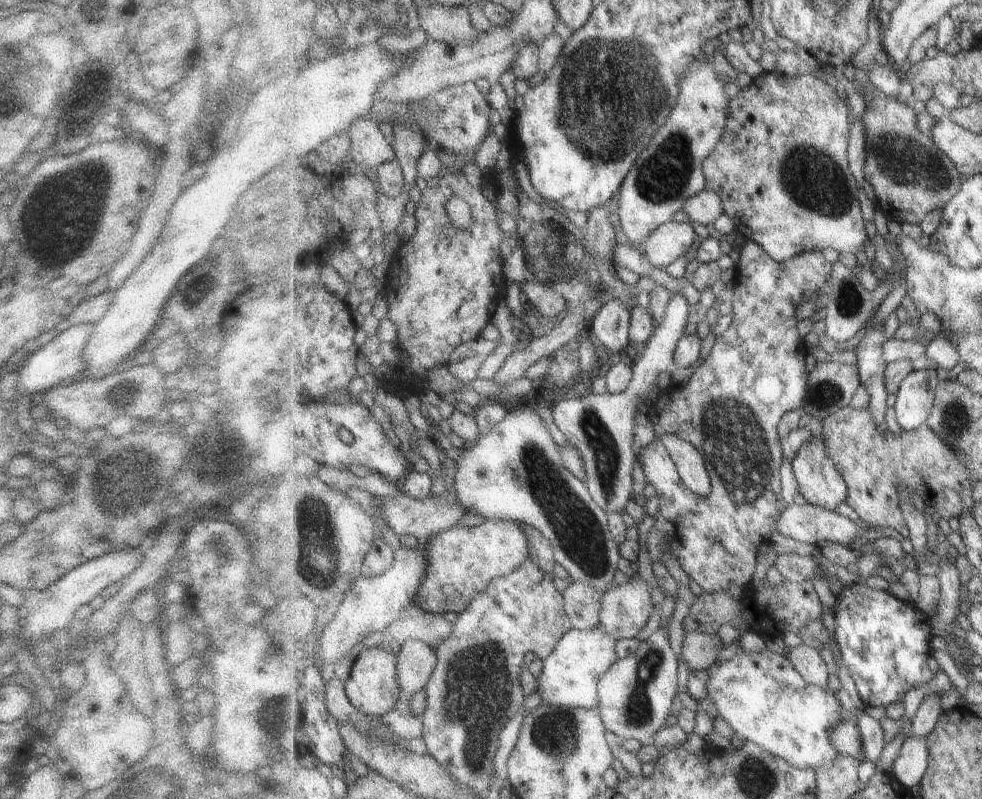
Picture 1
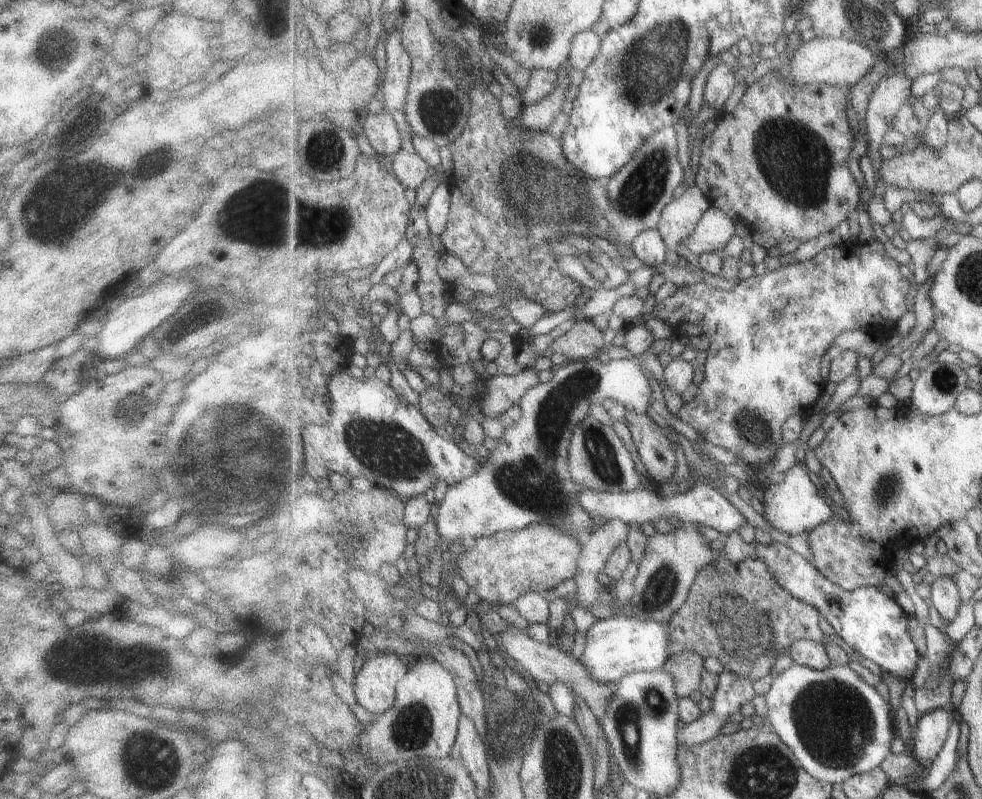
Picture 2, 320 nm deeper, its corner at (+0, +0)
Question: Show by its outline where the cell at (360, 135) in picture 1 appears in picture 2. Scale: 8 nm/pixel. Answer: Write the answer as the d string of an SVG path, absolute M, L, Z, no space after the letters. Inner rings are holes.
M369 113L363 122L363 134L375 150L376 154L393 158L399 150L406 148L401 140L401 132L393 116Z

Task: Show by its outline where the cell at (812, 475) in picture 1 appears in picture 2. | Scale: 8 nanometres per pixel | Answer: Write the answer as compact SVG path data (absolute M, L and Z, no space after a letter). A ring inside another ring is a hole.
M794 465L784 474L779 484L767 483L761 490L764 500L764 518L778 531L788 534L811 533L821 524L829 522L838 513L834 505L829 505L819 494L817 486L809 478L808 470L803 466Z

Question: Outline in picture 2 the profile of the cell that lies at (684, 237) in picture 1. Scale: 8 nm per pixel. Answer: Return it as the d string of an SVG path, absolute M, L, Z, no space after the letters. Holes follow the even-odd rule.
M710 207L691 236L685 240L684 246L691 254L697 256L716 251L722 252L729 244L729 240L735 236L736 224L733 224L733 221L733 218L723 210Z

